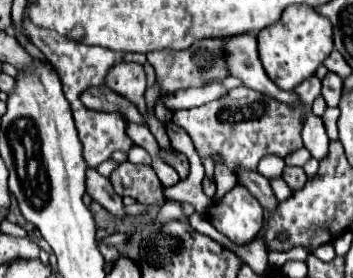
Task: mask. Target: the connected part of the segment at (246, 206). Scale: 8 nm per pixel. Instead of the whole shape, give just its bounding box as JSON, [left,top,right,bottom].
[206,184,264,244]

